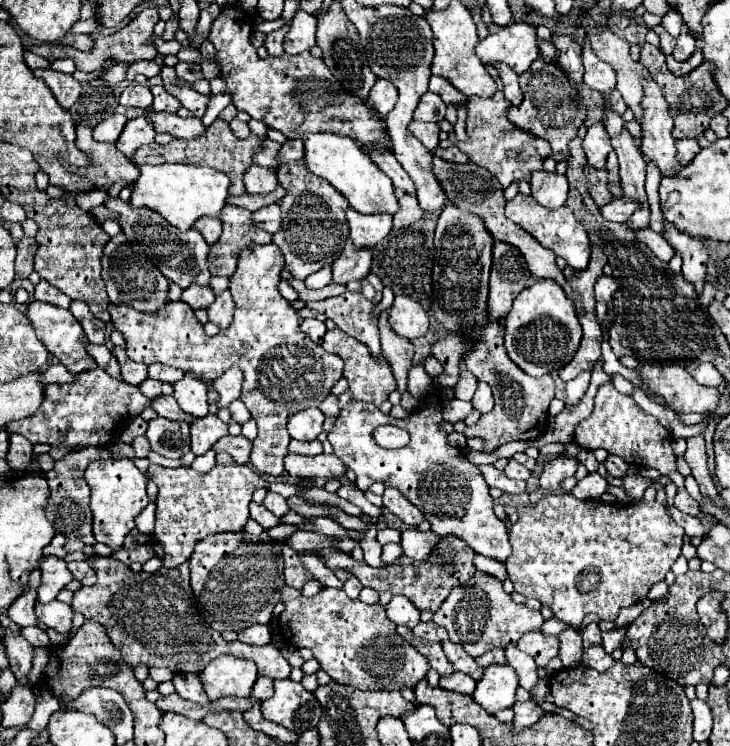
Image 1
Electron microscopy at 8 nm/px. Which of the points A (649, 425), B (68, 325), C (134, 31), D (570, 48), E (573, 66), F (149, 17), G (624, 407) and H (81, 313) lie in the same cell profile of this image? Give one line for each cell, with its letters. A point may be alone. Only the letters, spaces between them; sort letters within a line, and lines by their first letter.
A G
B
C F
D E
H

